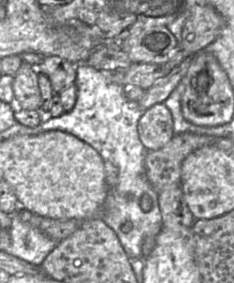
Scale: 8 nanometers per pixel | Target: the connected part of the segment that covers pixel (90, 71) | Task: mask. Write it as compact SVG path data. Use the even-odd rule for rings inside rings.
M86 63L77 64L77 98L73 109L31 128L34 129L34 135L51 130L70 133L94 148L103 161L110 161L118 168L118 183L109 188L99 218L116 233L129 258L141 258L143 239L146 236L156 237L163 228L158 193L148 181L144 167L148 151L138 134L138 121L145 110L137 101L128 99L124 86L110 81L105 75L106 71L108 70L97 70ZM144 194L149 194L152 198L153 204L149 211L143 211L140 206ZM127 221L132 222L133 227L131 231L123 232L122 225Z

